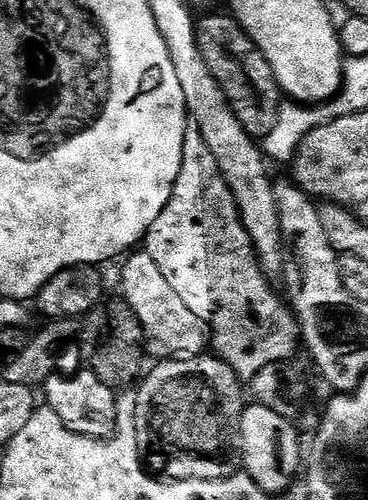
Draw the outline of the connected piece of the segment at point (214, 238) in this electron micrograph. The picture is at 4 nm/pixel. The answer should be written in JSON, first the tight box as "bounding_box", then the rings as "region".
{"bounding_box":[144,123,300,379],"region":[[[193,123],[186,127],[180,175],[164,211],[160,211],[160,219],[156,219],[146,232],[144,252],[156,259],[156,267],[160,267],[160,272],[176,290],[176,295],[184,299],[188,311],[206,324],[213,352],[229,363],[239,379],[249,379],[264,371],[264,367],[291,360],[289,357],[293,355],[294,348],[300,345],[297,320],[283,298],[274,294],[270,286],[271,278],[263,273],[262,266],[258,264],[258,255],[240,219],[232,191],[227,187],[212,151],[208,151],[204,135],[200,135]]]}

